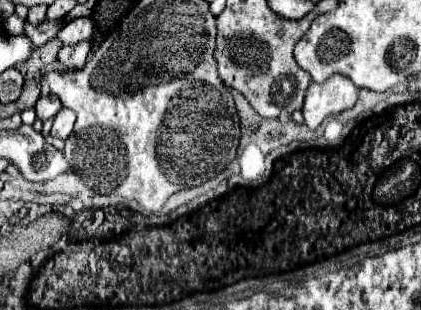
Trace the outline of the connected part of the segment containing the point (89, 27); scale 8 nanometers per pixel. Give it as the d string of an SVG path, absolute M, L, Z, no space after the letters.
M75 18L71 22L67 22L61 32L57 34L57 38L65 44L65 46L75 46L81 44L83 40L89 40L93 34L93 22L91 18Z

